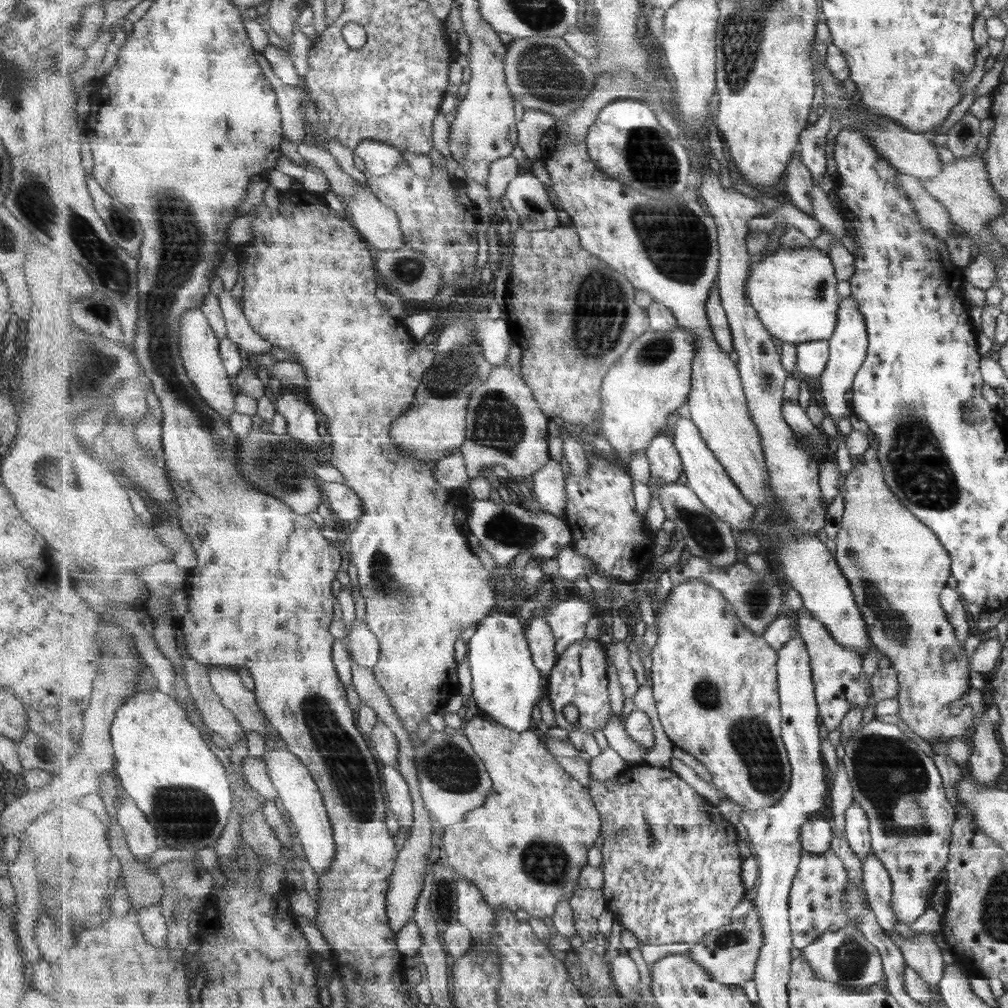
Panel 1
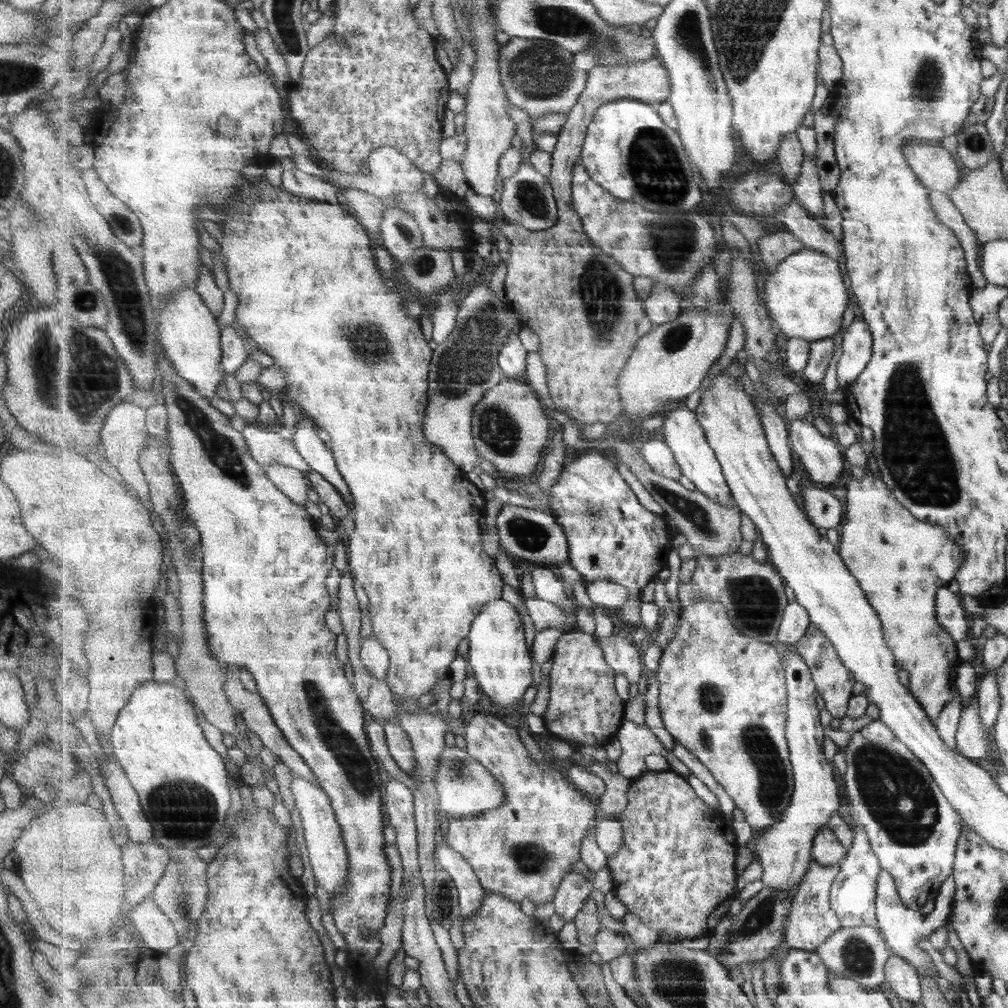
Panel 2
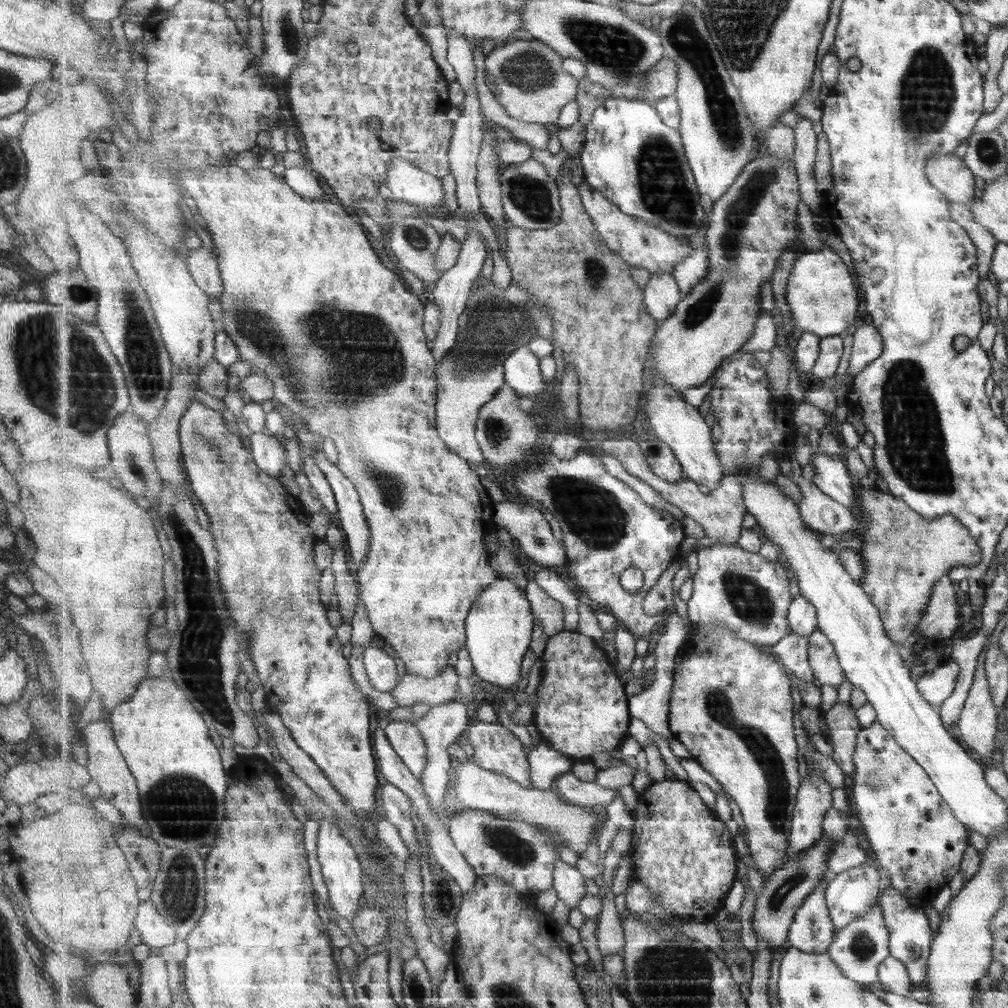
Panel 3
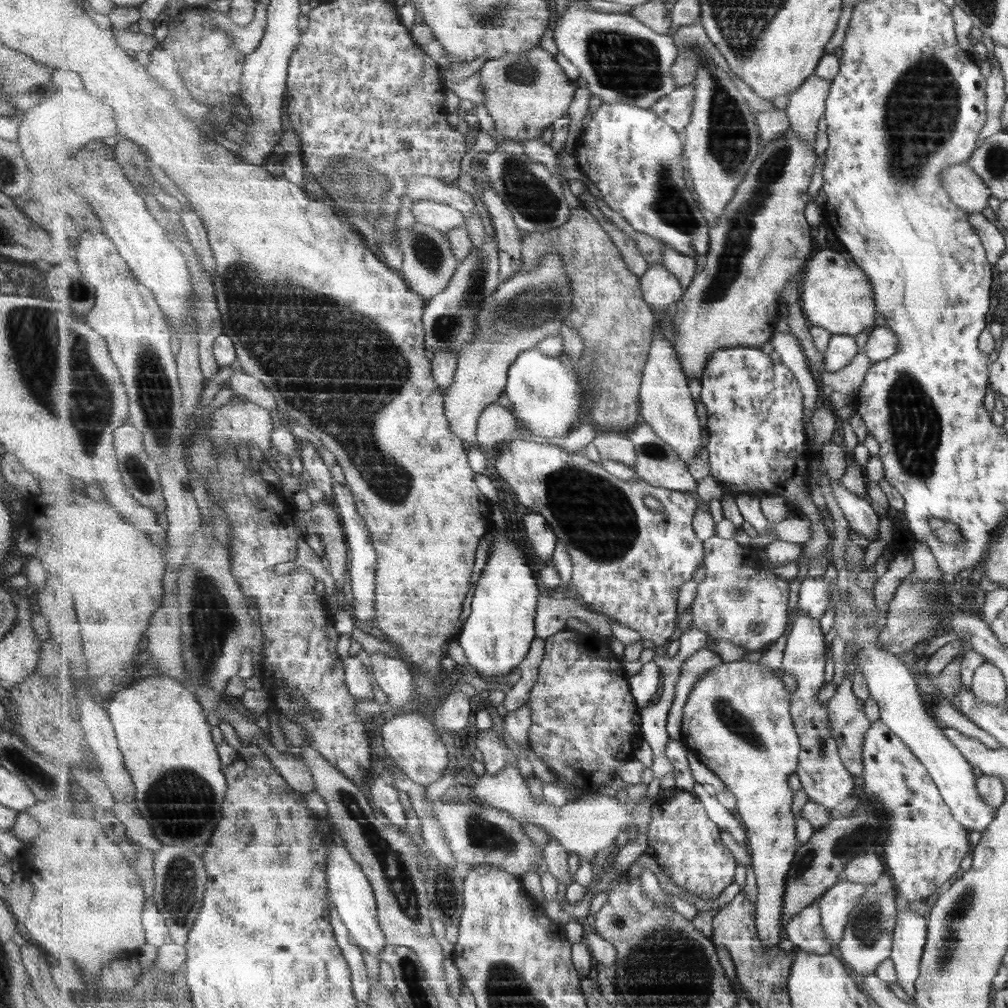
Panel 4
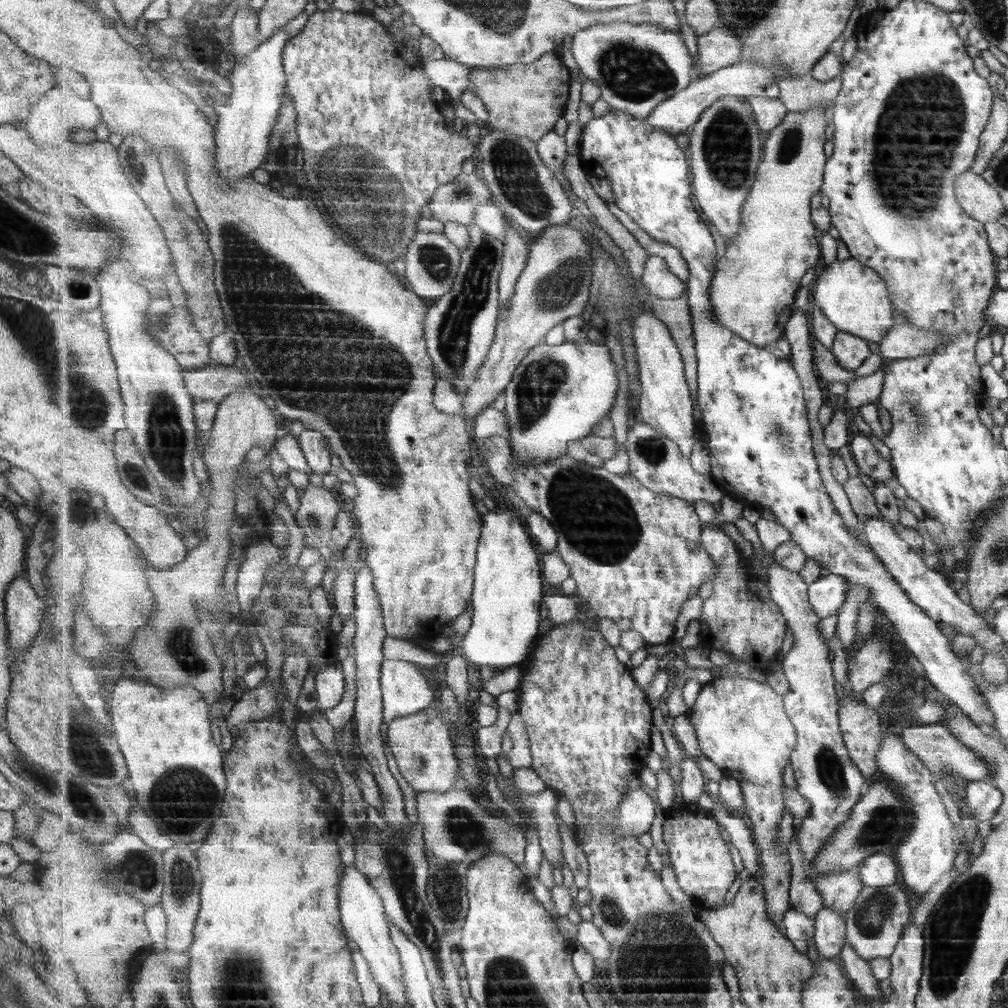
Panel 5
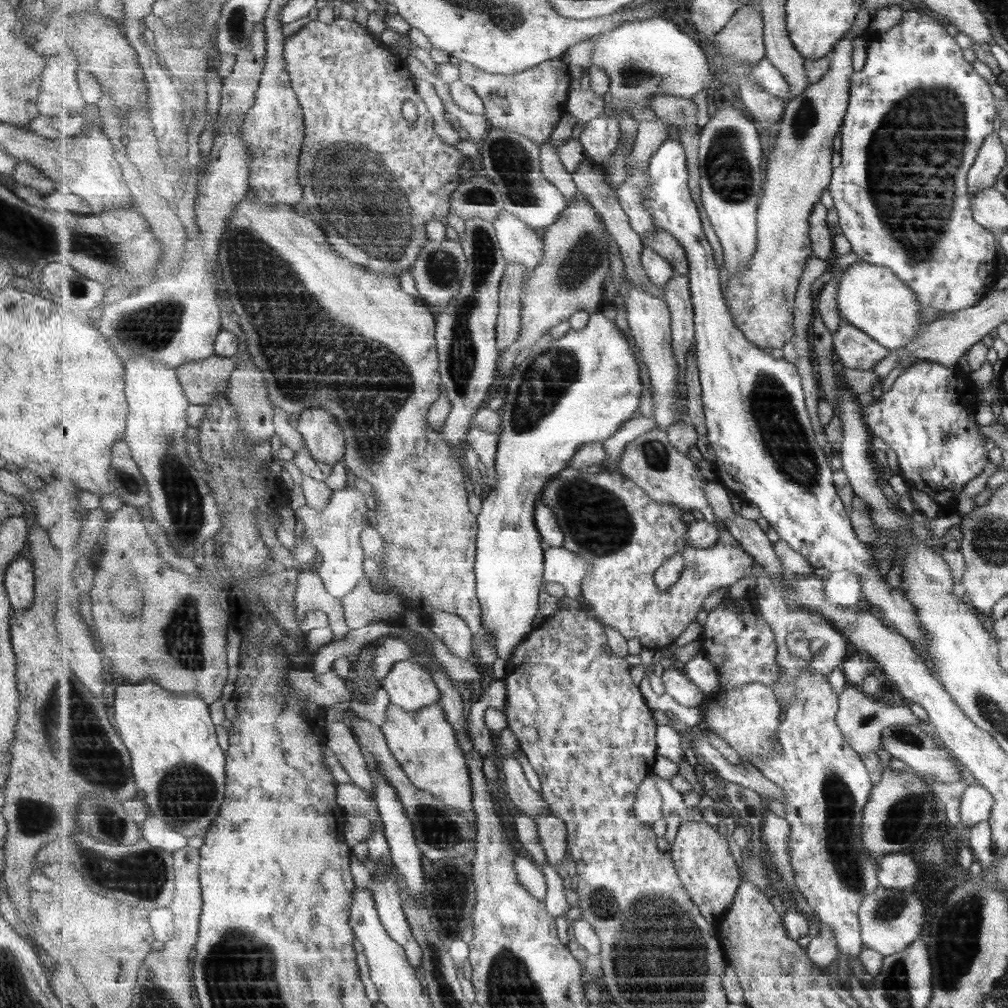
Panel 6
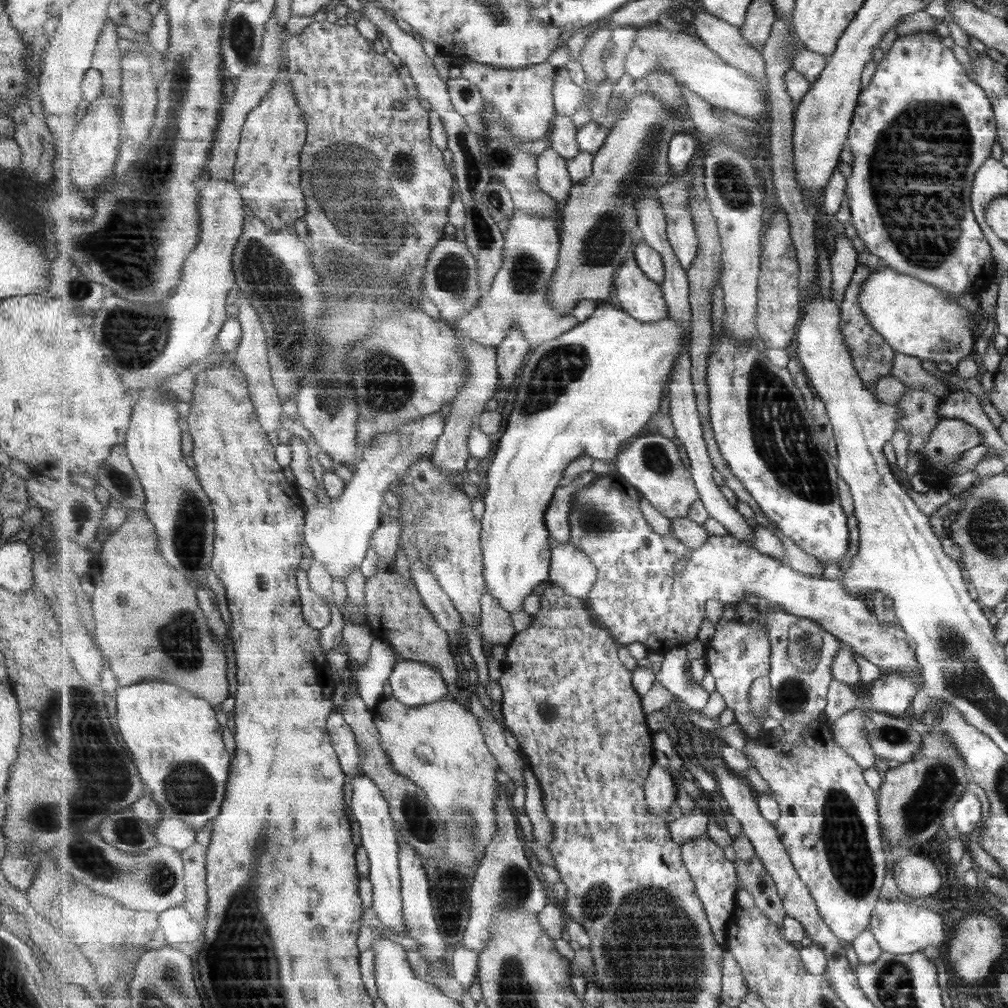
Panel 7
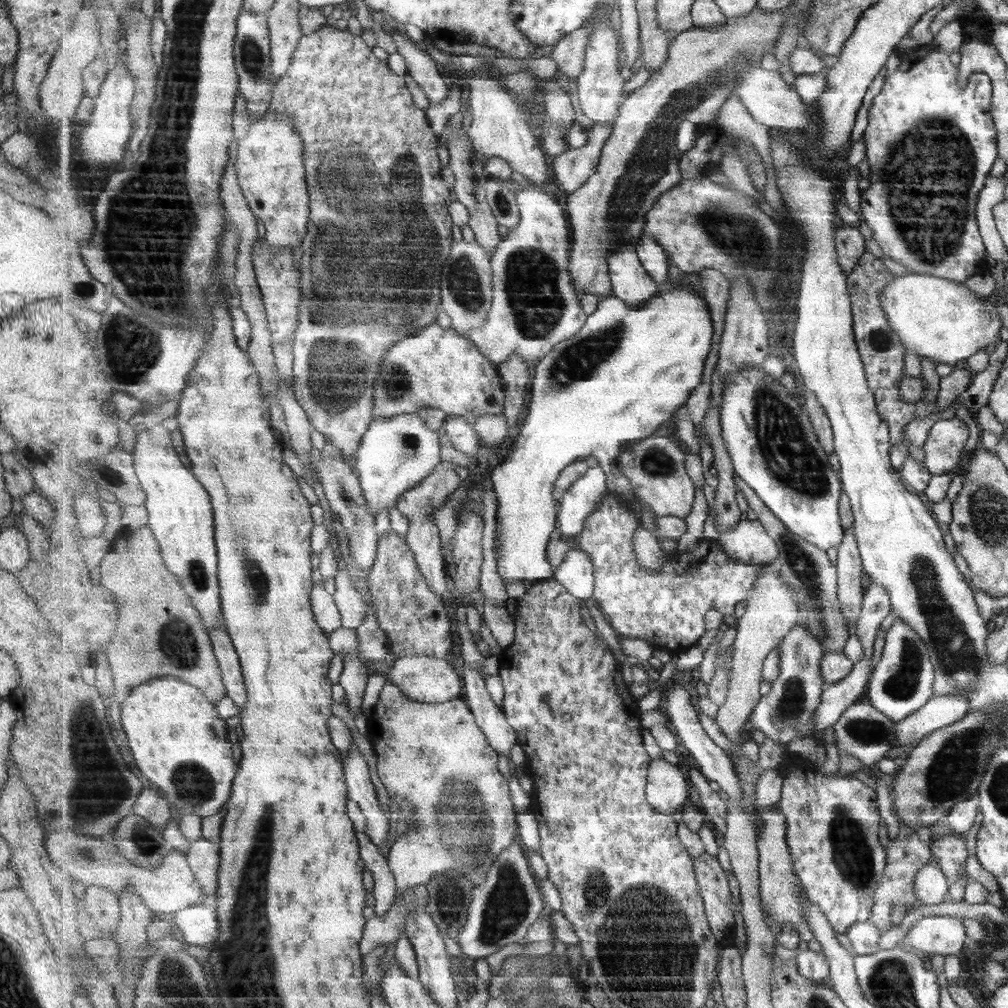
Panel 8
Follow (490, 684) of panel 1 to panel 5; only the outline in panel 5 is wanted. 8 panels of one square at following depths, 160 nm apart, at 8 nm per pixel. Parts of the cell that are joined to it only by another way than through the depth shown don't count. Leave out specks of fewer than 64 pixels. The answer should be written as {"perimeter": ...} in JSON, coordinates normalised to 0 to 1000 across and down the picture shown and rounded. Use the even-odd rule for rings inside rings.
{"perimeter":[[[492,504],[480,507],[481,528],[474,543],[473,575],[469,589],[471,611],[459,637],[450,643],[457,645],[464,656],[474,662],[487,661],[495,665],[519,659],[532,641],[536,630],[539,567],[524,526],[509,506]]]}

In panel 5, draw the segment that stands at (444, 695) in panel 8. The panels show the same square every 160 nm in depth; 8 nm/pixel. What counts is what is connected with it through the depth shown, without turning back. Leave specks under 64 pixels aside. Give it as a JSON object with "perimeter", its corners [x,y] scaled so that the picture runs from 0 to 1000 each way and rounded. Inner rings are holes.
{"perimeter":[[[380,655],[378,679],[381,692],[381,716],[407,710],[428,700],[434,681],[426,678],[411,658]]]}

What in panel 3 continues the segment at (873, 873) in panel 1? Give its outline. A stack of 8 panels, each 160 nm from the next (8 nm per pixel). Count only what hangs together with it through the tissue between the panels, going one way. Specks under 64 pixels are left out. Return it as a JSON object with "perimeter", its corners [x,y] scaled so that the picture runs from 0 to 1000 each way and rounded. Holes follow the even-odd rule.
{"perimeter":[[[884,879],[874,886],[870,898],[881,922],[881,944],[898,956],[904,975],[912,978],[919,967],[919,950],[925,930],[916,902],[908,902],[895,886]]]}

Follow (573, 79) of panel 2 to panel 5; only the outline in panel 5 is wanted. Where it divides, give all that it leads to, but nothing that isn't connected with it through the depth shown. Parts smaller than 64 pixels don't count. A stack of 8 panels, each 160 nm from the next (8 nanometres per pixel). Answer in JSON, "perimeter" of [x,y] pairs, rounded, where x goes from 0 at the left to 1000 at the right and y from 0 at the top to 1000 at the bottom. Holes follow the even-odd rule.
{"perimeter":[[[553,52],[540,54],[532,63],[468,68],[467,89],[479,99],[485,109],[484,124],[488,129],[525,136],[532,142],[552,127],[564,101],[566,75]]]}

